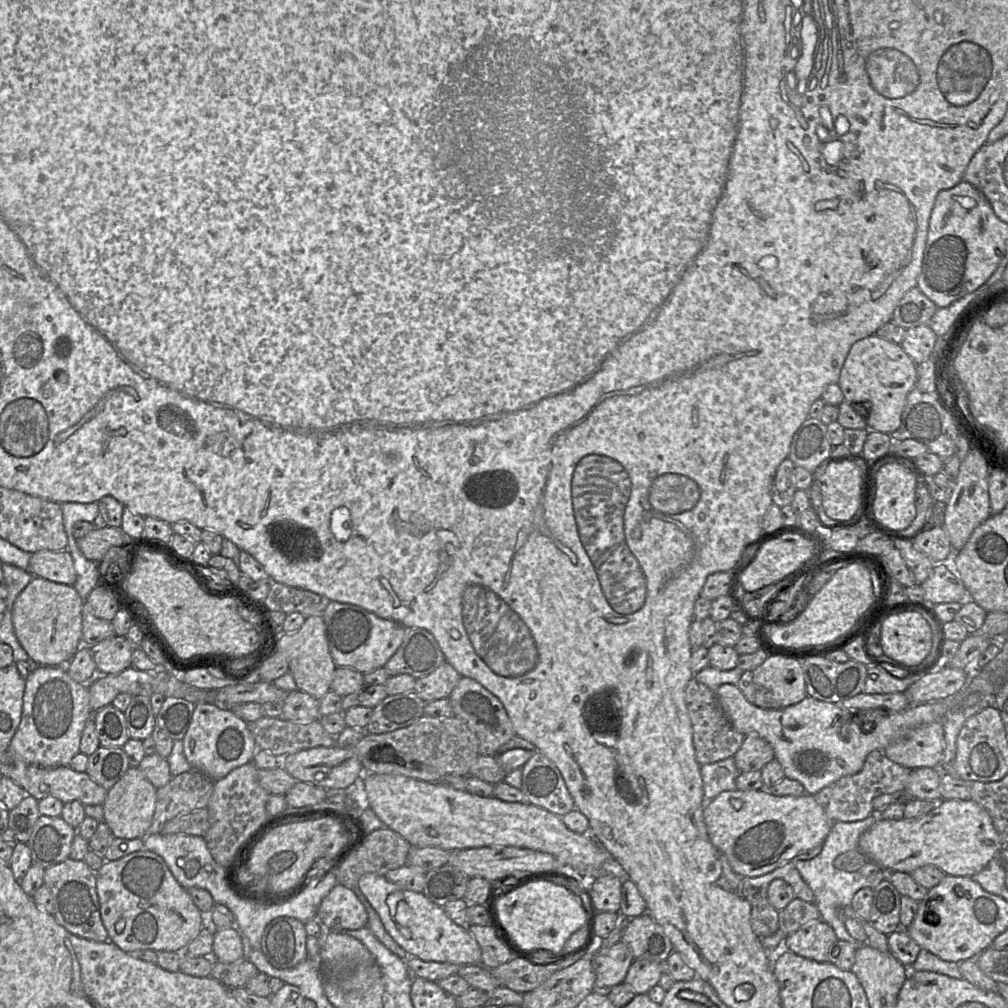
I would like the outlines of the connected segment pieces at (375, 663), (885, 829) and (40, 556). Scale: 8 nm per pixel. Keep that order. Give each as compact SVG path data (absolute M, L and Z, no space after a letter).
M330 601L322 613L329 650L337 667L354 668L365 674L384 667L402 643L405 627L361 606Z
M940 800L926 815L901 820L878 821L859 838L858 850L876 863L886 873L911 873L924 865L935 865L946 875L972 877L980 872L988 862L1004 847L989 813L973 800Z
M41 550L31 554L28 571L56 583L74 585L77 573L69 551Z

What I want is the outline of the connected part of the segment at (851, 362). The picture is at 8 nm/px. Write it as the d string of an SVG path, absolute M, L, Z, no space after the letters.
M872 335L852 345L837 384L846 402L858 403L867 407L866 424L870 431L892 434L901 426L906 398L916 386L916 366L901 344Z

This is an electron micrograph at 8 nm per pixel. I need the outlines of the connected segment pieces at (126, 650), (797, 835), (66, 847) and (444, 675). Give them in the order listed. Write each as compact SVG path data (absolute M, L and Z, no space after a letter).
M125 636L107 638L90 647L96 668L103 673L116 674L131 666L134 648Z
M766 790L723 791L714 799L706 800L703 816L710 841L741 878L759 877L788 862L795 863L799 853L823 844L833 824L813 795L804 793L800 796L778 796Z
M40 815L25 843L30 849L32 863L46 869L67 859L76 833L77 830L61 816Z
M445 661L430 674L417 678L413 691L426 702L448 698L461 677L457 670Z

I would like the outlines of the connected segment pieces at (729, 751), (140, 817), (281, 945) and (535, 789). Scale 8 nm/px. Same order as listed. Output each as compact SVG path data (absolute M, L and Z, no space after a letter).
M693 677L685 689L685 702L693 726L693 745L697 762L709 764L733 757L746 735L739 732L726 717L716 693Z
M129 767L124 775L108 790L103 805L104 822L114 837L134 839L145 837L151 825L156 804L156 790L153 784L137 767Z
M278 917L265 928L261 950L278 969L289 969L308 958L305 923L290 917Z
M535 751L522 767L522 786L528 803L562 817L575 809L573 797L557 766L542 752Z

